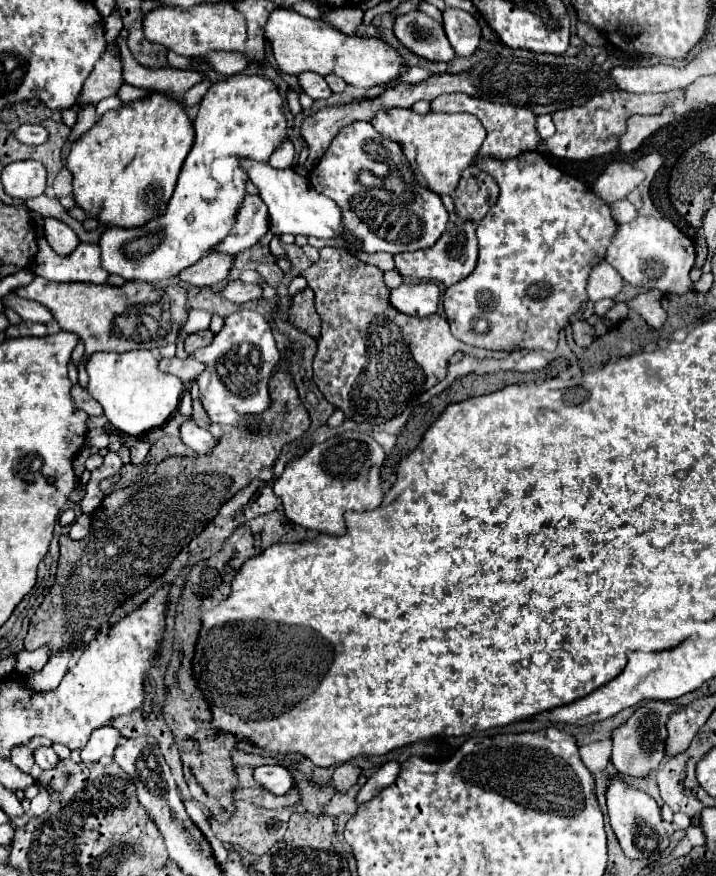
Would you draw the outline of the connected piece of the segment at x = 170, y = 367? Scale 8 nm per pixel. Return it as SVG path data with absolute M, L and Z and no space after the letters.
M188 356L186 360L180 360L180 358L160 358L160 364L158 368L162 372L168 372L168 374L174 374L178 376L182 382L192 382L198 378L198 374L204 370L202 362L194 360L192 356Z

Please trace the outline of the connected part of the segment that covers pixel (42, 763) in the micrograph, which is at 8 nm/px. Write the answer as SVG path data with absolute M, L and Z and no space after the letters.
M38 748L34 752L34 758L36 758L36 764L42 768L42 770L48 770L48 768L54 768L58 764L58 754L52 750L52 748Z

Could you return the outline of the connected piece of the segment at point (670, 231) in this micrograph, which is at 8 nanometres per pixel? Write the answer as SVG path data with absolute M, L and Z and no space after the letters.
M636 216L626 224L618 224L606 252L606 262L612 264L624 282L632 286L648 290L658 288L664 294L684 294L692 290L688 272L694 266L694 242L666 218Z

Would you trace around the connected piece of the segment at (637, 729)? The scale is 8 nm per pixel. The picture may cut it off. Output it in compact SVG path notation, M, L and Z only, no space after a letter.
M650 700L640 706L622 726L612 730L612 764L622 776L630 778L646 778L652 770L656 770L666 756L664 742L666 742L666 718L670 712L678 710L672 702Z

